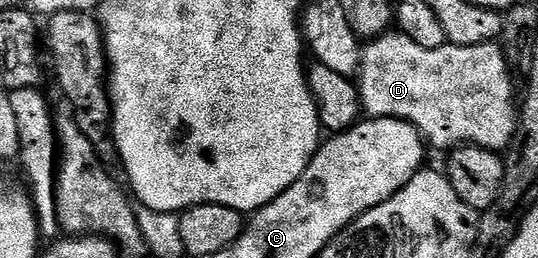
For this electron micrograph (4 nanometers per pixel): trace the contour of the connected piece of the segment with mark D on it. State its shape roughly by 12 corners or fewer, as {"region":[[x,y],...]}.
{"region":[[501,44],[363,46],[369,117],[429,146],[507,150],[519,128]]}

